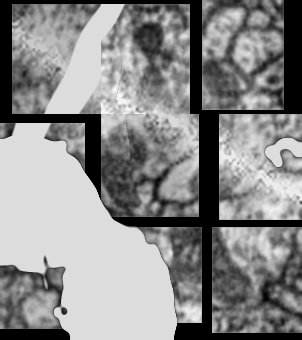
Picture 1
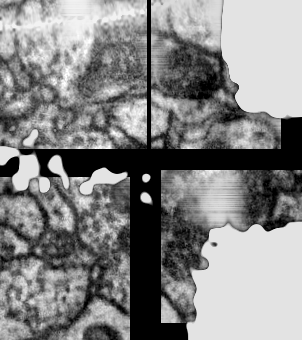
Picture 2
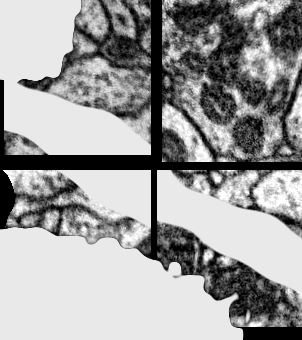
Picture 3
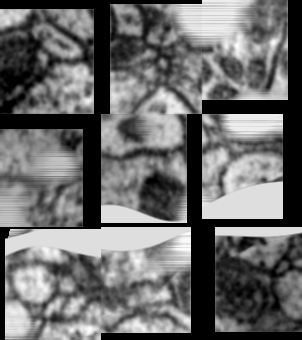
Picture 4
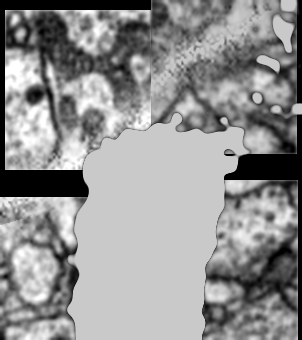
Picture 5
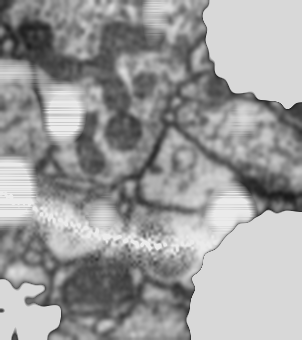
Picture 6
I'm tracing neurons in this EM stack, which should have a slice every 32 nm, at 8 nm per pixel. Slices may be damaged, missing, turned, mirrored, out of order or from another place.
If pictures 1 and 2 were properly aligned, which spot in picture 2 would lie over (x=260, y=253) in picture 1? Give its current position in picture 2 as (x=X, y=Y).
(x=53, y=58)

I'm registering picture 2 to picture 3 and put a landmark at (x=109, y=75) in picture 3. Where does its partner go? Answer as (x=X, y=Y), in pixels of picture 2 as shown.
(x=43, y=278)

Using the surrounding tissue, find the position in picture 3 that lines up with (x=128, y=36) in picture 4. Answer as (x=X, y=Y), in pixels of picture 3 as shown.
(x=124, y=36)

